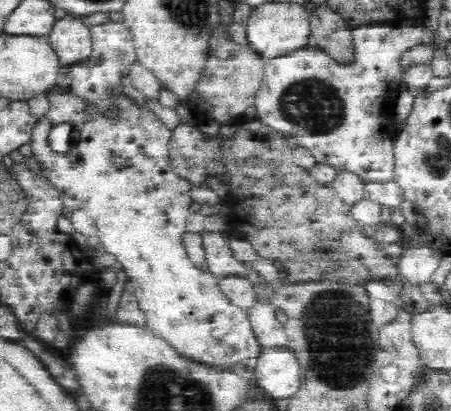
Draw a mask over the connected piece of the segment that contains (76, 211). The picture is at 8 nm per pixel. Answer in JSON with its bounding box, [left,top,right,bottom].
[30,84,262,368]

